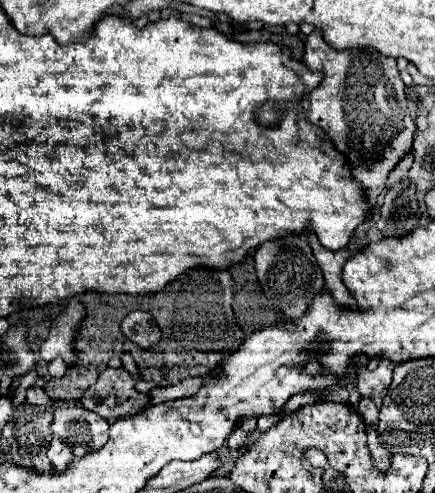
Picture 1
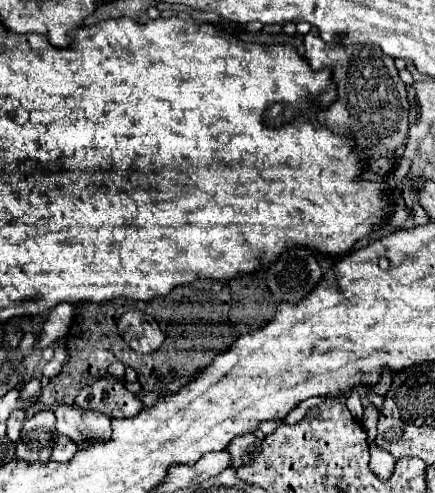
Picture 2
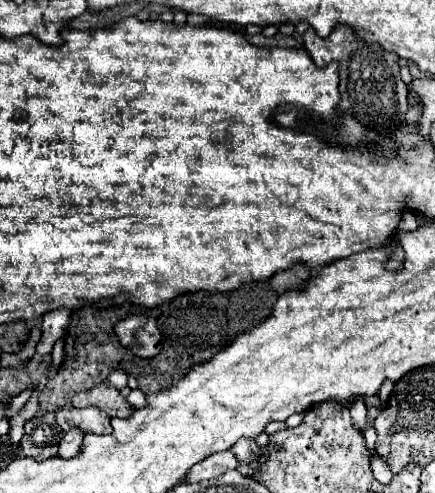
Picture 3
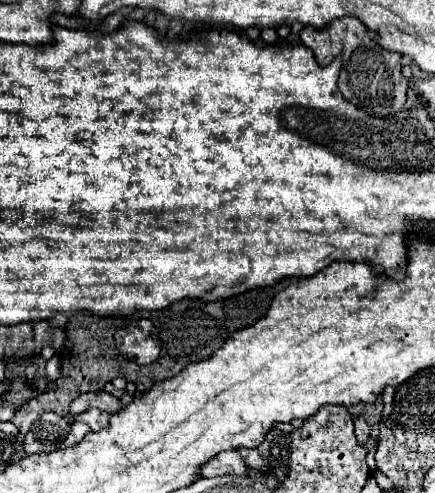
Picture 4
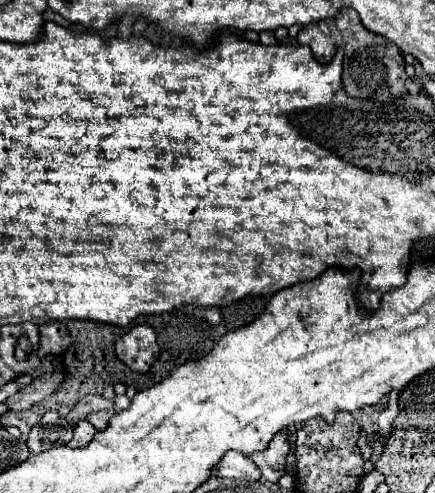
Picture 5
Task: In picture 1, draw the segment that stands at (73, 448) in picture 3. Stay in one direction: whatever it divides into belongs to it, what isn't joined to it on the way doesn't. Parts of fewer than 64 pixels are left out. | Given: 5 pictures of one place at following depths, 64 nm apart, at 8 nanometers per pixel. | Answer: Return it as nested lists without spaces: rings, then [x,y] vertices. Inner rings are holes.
[[[56,436],[52,438],[52,442],[50,442],[46,454],[48,454],[48,458],[50,458],[50,462],[52,462],[52,466],[56,468],[58,474],[66,472],[66,468],[68,468],[70,462],[74,460],[74,454],[70,452],[70,448],[64,446],[64,442],[62,442],[60,438],[56,438]]]

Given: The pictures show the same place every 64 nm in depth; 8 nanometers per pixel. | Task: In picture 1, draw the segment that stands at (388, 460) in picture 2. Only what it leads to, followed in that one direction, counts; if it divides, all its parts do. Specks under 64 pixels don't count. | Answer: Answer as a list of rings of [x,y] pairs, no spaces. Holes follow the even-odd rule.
[[[368,424],[366,432],[368,432],[368,448],[370,448],[370,454],[374,458],[374,464],[378,470],[386,472],[390,468],[390,458],[388,458],[388,450],[380,448],[380,442],[376,436],[376,424]]]

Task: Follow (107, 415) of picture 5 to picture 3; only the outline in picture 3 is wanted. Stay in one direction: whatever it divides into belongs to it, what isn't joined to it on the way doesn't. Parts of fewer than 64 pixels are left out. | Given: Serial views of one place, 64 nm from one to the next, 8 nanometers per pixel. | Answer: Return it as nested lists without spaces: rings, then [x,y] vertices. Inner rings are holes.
[[[62,406],[56,412],[56,422],[62,428],[62,432],[70,432],[72,428],[86,432],[110,432],[110,418],[104,416],[98,408],[74,408],[74,406]]]

